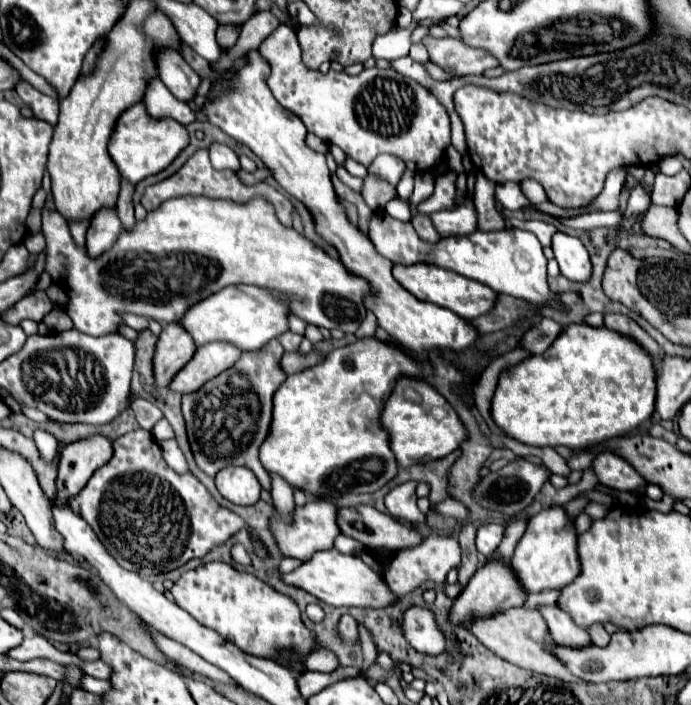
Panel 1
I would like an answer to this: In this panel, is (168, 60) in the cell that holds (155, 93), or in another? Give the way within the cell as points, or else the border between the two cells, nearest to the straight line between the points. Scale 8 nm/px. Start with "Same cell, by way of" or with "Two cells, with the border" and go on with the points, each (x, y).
Two cells, with the border (158, 77), (163, 82), (163, 85), (166, 86), (166, 88), (168, 88), (169, 93), (172, 93), (173, 97), (177, 98), (177, 101), (186, 103)

